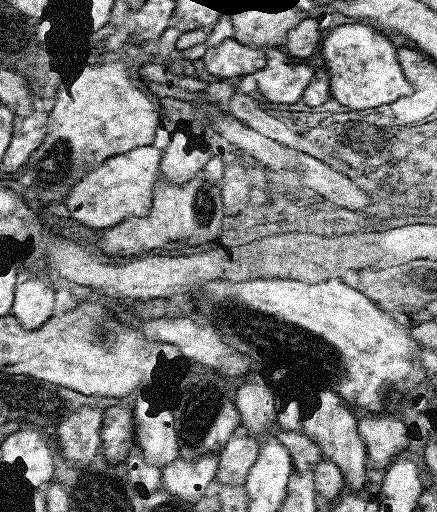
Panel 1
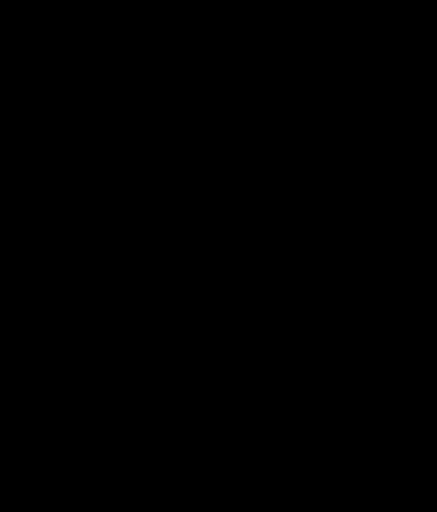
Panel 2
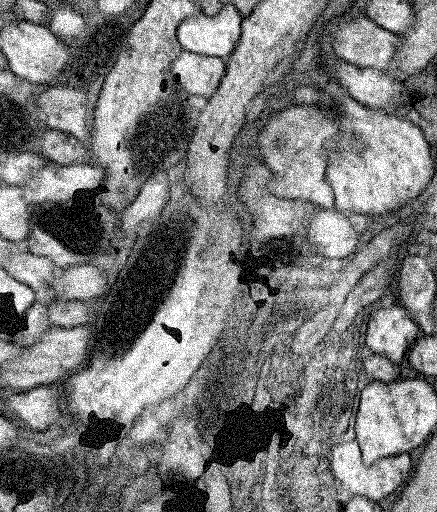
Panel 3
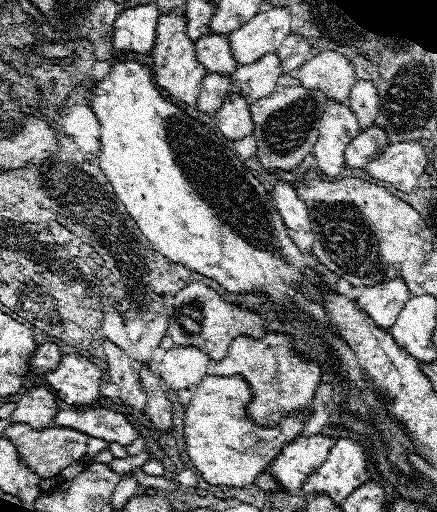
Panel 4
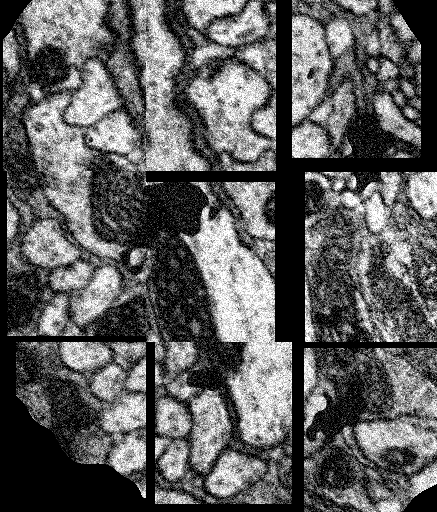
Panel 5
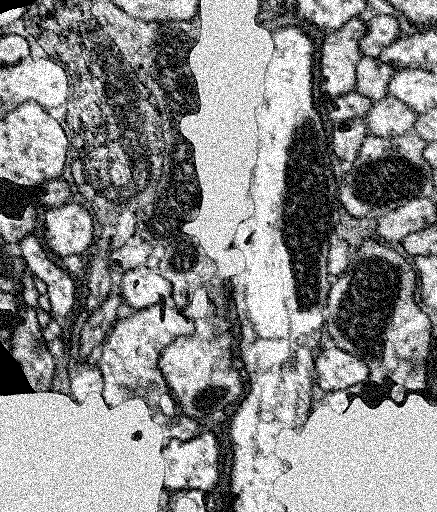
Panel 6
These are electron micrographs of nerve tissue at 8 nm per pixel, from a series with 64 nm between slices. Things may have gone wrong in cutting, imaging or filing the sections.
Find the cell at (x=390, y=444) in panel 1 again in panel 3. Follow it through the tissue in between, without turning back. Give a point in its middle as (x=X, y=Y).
(x=39, y=409)

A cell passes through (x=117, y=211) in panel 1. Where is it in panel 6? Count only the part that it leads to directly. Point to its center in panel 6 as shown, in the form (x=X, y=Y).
(x=203, y=378)

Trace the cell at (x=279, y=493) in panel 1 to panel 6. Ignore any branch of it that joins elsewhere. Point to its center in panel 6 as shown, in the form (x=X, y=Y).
(x=419, y=89)

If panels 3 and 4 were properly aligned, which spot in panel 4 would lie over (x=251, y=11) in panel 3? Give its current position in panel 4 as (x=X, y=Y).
(x=424, y=371)

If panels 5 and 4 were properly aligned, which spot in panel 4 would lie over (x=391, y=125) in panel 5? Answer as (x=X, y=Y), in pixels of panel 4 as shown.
(x=109, y=424)

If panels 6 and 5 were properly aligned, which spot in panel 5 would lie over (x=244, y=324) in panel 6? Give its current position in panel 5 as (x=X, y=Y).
(x=205, y=148)

